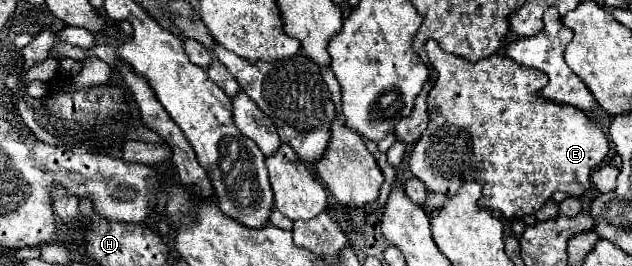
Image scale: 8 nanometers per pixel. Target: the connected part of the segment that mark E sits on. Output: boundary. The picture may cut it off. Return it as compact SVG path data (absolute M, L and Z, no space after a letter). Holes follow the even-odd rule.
M427 41L425 45L427 49L427 55L435 67L435 71L439 73L439 79L435 83L435 87L431 89L429 93L429 111L431 111L431 121L429 121L429 127L423 131L421 139L415 143L413 151L411 151L411 157L409 157L409 169L413 173L413 177L417 177L419 181L423 181L427 185L429 191L435 191L435 193L443 193L443 195L455 195L457 189L461 187L461 183L465 181L479 181L483 185L483 195L481 195L481 201L479 205L485 207L485 209L493 209L493 211L501 211L503 217L507 219L521 219L525 215L535 215L543 205L545 201L555 193L555 191L563 191L571 197L581 197L585 191L591 189L591 171L597 169L601 165L601 161L605 159L607 151L609 151L609 141L605 139L601 127L591 119L587 117L581 109L577 107L569 107L569 105L561 105L561 103L553 103L553 101L547 101L543 97L539 97L539 91L545 87L547 83L547 77L545 73L541 73L539 69L529 69L529 67L521 67L517 65L513 59L509 57L503 57L503 55L491 55L487 59L481 59L477 63L471 63L463 57L453 57L451 53L445 53L435 41ZM515 69L529 69L529 73L525 75L515 75Z

